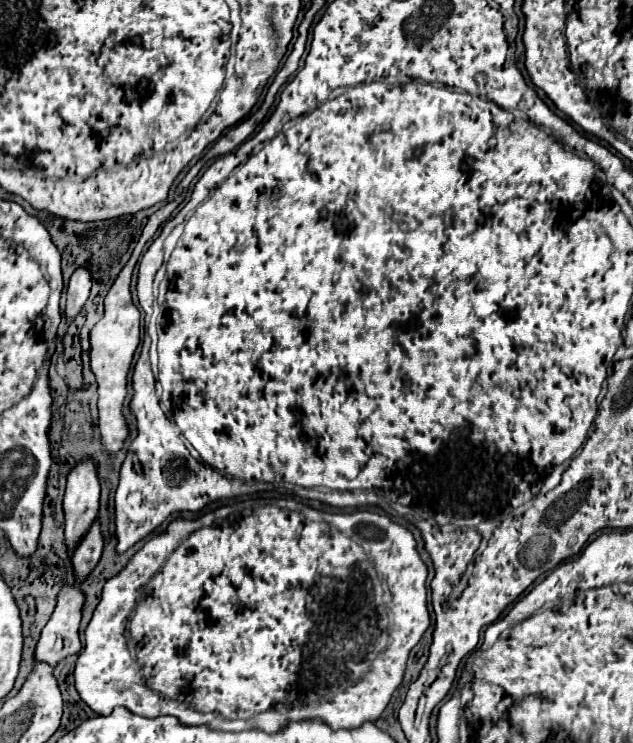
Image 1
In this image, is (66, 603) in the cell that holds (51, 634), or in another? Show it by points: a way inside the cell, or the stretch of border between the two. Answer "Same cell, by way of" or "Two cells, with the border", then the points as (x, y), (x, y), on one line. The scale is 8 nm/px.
Same cell, by way of (56, 619)

